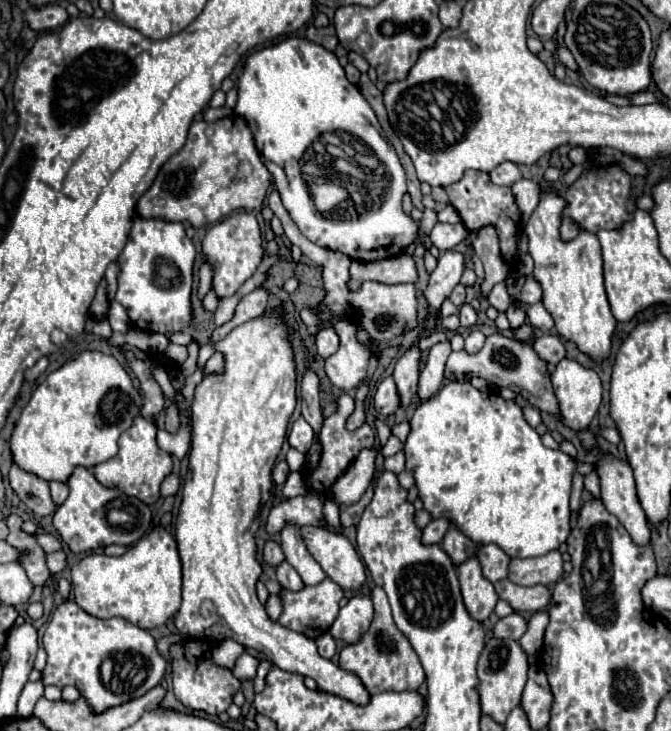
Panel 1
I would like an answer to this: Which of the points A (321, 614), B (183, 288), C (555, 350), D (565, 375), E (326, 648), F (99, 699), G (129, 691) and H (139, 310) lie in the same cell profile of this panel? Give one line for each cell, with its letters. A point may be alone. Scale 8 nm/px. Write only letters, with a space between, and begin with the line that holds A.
A
B H
C
D
E
F G

